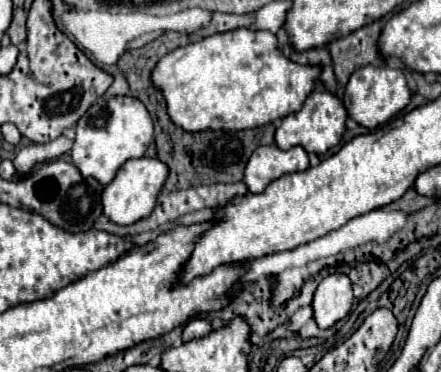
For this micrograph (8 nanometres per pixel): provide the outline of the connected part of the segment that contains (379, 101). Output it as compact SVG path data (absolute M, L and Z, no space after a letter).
M369 64L369 66L357 68L357 72L353 72L353 76L349 78L349 82L345 86L343 98L345 98L349 118L353 118L361 126L373 130L373 128L385 124L387 120L391 120L393 116L397 116L409 104L411 94L413 92L411 92L401 68L391 68L387 64L383 64L383 66Z

